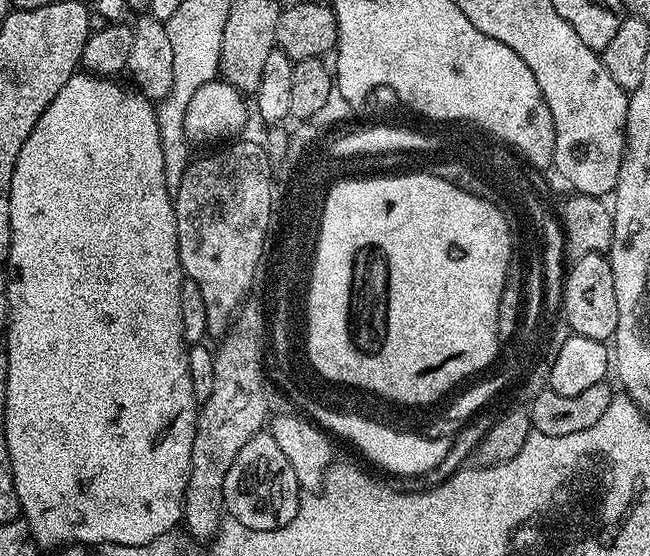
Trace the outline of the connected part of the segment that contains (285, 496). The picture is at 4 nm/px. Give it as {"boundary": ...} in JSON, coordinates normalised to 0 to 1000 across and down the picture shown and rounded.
{"boundary":[[[403,773],[372,809],[354,836],[345,876],[345,912],[349,926],[392,957],[414,957],[440,946],[458,924],[465,897],[463,876],[452,838],[422,795],[417,775]]]}

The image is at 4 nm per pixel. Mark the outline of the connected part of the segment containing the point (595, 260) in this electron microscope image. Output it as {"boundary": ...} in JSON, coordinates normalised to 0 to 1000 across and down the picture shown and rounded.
{"boundary":[[[915,453],[888,460],[878,473],[880,484],[875,480],[866,498],[865,567],[869,583],[888,604],[940,613],[951,586],[951,543],[945,538],[945,498],[938,493],[934,459]]]}

